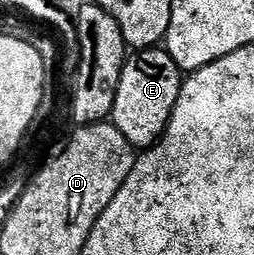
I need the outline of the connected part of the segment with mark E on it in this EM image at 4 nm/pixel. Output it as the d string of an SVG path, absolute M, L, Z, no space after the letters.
M154 48L134 53L126 61L123 76L119 80L119 92L111 115L112 125L117 126L123 136L127 136L134 148L156 146L165 135L165 129L175 112L182 81L183 71L168 50Z

